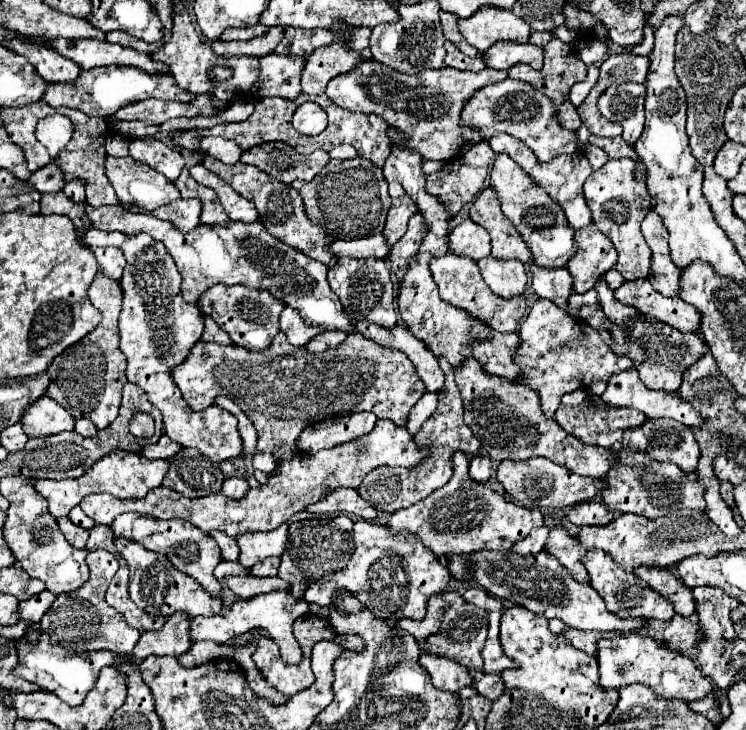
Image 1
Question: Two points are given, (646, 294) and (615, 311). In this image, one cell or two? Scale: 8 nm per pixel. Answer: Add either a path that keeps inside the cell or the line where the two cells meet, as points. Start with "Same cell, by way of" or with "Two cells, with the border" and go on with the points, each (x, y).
Two cells, with the border (614, 290), (618, 301), (632, 307), (637, 307), (642, 313), (645, 313), (645, 317)

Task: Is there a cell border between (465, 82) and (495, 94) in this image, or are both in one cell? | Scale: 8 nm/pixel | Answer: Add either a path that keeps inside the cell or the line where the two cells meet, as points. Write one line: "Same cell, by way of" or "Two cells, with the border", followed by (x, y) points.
Two cells, with the border (483, 140), (477, 129), (470, 127), (469, 124), (462, 123), (461, 116), (464, 107), (484, 87), (502, 82), (508, 78)

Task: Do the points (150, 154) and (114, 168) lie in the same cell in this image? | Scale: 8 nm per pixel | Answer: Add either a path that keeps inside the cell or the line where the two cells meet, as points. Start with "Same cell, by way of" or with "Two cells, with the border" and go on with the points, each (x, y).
Two cells, with the border (129, 156), (159, 171), (159, 174), (174, 182)

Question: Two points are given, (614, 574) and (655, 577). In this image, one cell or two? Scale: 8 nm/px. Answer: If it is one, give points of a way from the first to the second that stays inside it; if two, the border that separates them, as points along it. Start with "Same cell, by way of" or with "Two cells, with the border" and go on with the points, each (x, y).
Two cells, with the border (634, 572), (640, 579), (643, 579), (654, 591), (657, 591), (660, 595), (663, 595), (666, 599), (669, 599), (674, 604), (675, 613)

